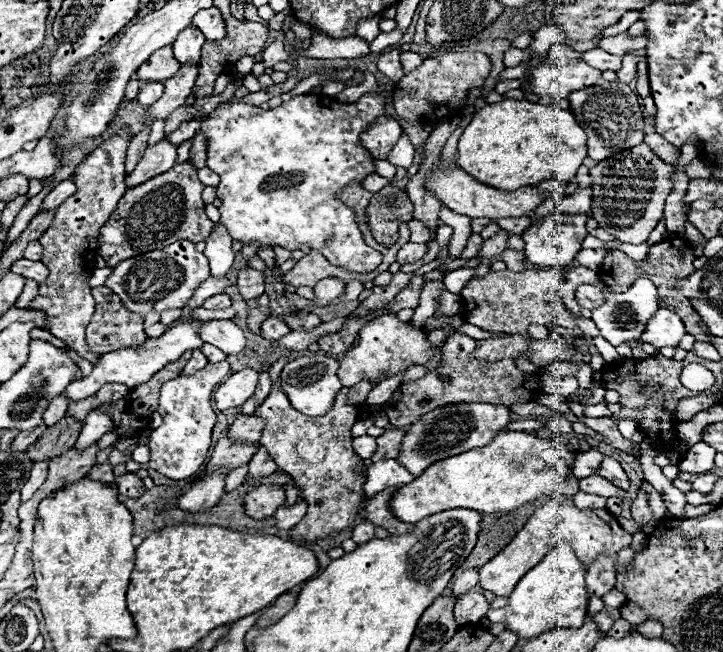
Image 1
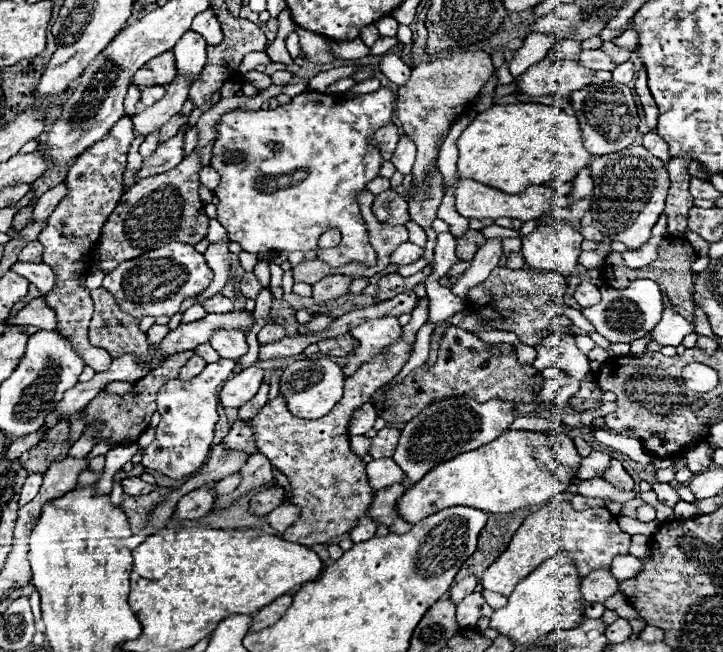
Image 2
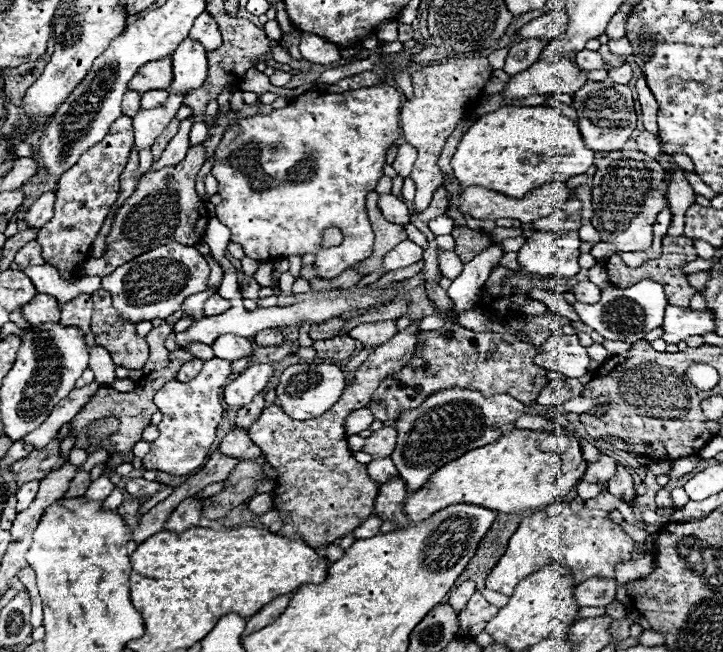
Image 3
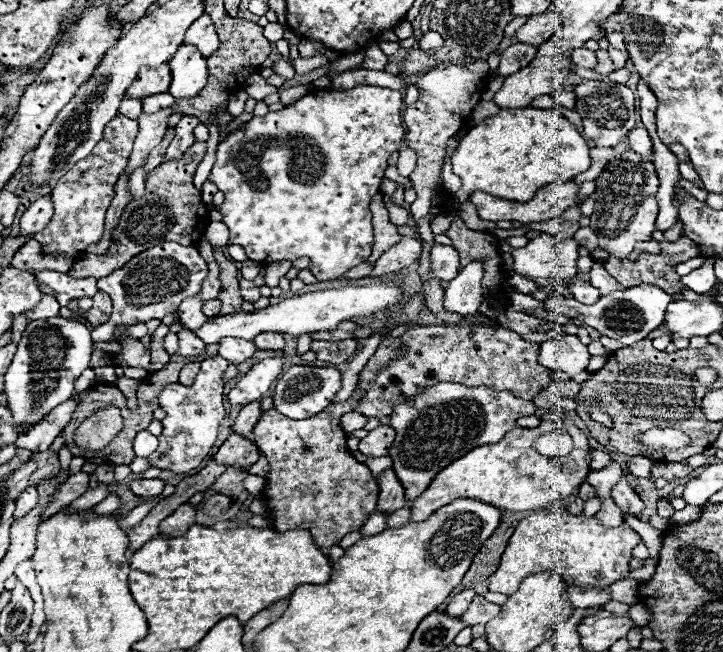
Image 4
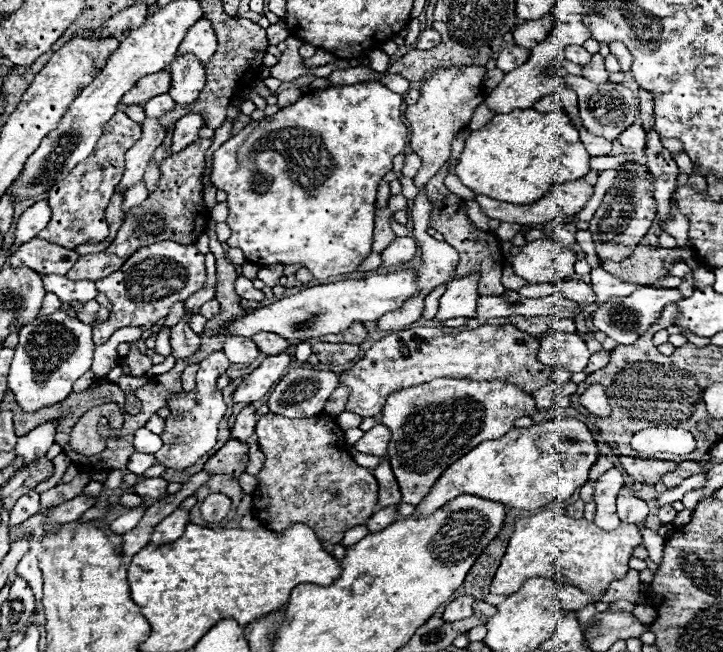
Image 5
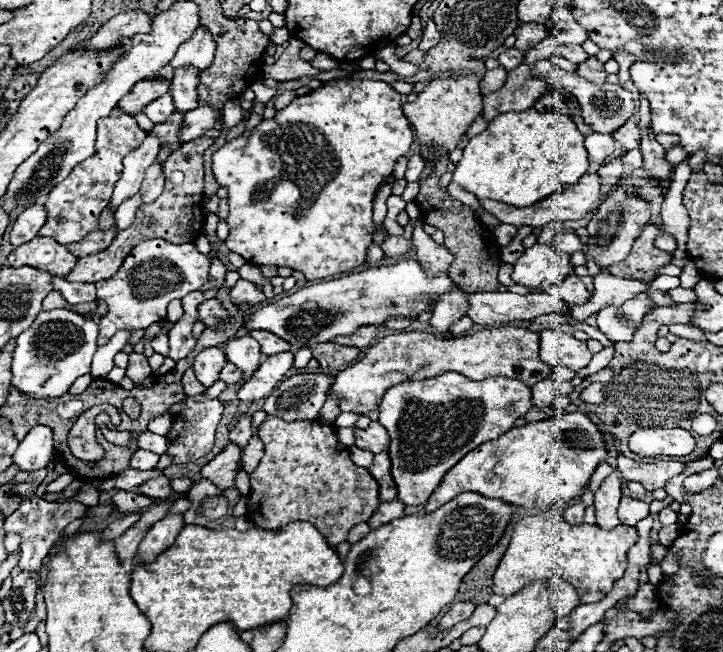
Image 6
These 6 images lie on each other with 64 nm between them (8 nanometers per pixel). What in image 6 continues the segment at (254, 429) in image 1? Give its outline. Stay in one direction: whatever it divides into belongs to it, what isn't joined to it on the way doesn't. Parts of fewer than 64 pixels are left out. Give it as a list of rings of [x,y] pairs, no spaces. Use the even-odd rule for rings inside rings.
[[[228,444],[220,456],[216,456],[214,460],[210,460],[200,476],[212,480],[216,486],[224,488],[232,488],[234,486],[234,478],[236,474],[242,470],[242,448],[238,448],[236,444]]]

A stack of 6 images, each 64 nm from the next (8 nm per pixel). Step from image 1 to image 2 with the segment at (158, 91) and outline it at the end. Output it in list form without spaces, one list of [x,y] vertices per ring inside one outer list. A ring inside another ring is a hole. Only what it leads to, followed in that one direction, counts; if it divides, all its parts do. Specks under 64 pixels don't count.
[[[156,86],[156,88],[144,88],[142,90],[142,98],[140,98],[140,102],[148,108],[148,106],[152,106],[152,104],[156,104],[162,96],[164,96],[164,86]]]

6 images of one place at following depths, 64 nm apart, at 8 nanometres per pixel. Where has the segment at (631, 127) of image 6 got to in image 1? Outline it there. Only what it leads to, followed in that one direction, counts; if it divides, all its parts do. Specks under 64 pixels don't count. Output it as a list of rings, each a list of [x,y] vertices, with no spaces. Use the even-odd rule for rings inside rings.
[[[650,132],[644,136],[644,142],[668,164],[676,164],[680,158],[680,148],[672,148],[672,144],[668,144],[668,140],[664,140],[660,134]]]

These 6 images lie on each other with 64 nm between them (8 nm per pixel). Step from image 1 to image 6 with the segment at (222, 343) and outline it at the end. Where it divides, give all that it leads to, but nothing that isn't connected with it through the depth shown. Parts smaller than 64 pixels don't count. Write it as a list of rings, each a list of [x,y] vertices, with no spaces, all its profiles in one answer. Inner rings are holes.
[[[242,336],[226,342],[226,356],[228,362],[236,364],[240,370],[244,370],[246,378],[250,378],[258,366],[260,366],[260,344],[252,340],[252,336]]]

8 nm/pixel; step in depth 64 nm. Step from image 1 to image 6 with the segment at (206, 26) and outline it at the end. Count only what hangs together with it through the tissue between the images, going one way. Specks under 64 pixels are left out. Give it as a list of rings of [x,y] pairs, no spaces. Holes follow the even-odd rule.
[[[198,26],[196,32],[192,34],[190,40],[186,40],[176,56],[172,58],[170,66],[172,68],[180,68],[180,66],[196,66],[200,70],[208,68],[214,60],[214,48],[216,48],[216,42],[212,40],[212,34],[208,32],[208,28],[204,26]]]

